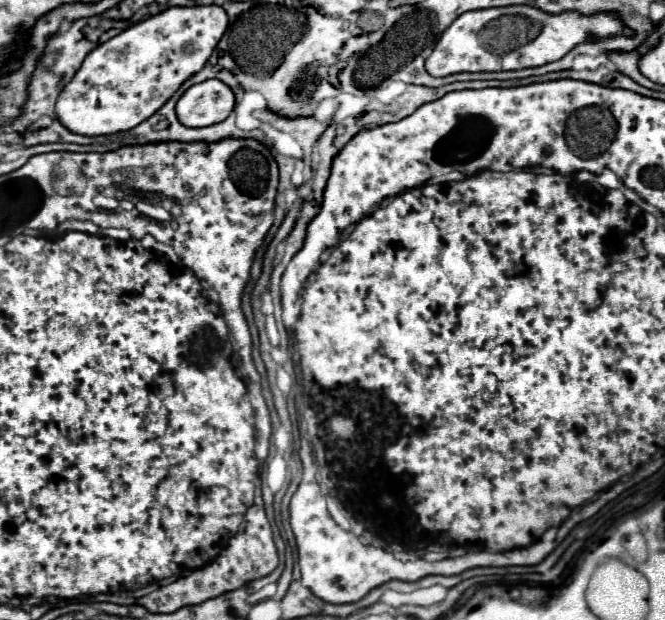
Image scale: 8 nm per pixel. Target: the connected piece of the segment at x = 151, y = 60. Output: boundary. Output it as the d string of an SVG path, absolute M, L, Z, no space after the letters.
M211 4L169 6L169 10L129 26L87 54L83 66L59 94L56 118L71 132L90 137L131 130L155 114L187 78L205 66L227 24L225 10Z

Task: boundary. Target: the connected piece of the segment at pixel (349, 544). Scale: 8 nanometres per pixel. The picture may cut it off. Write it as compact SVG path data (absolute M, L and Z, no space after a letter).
M301 440L301 464L303 464L303 478L297 488L297 492L291 498L289 504L289 524L297 542L297 554L299 554L299 568L301 568L301 582L317 598L329 604L349 604L361 600L365 594L369 594L373 588L389 582L389 580L401 580L401 582L417 582L423 576L437 574L437 568L425 560L415 562L399 562L393 558L393 554L375 548L365 546L357 536L351 532L341 530L333 518L327 512L325 498L319 494L319 486L315 482L317 466L313 462L313 450L307 446L307 440Z

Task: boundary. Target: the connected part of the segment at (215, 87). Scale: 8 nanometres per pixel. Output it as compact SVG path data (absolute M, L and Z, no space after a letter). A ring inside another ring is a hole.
M205 80L191 86L177 102L177 118L189 128L223 122L235 106L235 96L221 80Z

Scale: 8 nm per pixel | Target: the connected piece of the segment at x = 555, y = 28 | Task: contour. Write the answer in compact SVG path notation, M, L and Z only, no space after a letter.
M531 6L475 10L461 14L449 26L449 30L445 30L431 56L425 60L425 68L431 76L449 76L455 72L495 72L543 66L547 62L563 58L573 46L581 44L587 36L607 38L615 34L631 34L631 30L627 30L615 14L545 14Z

